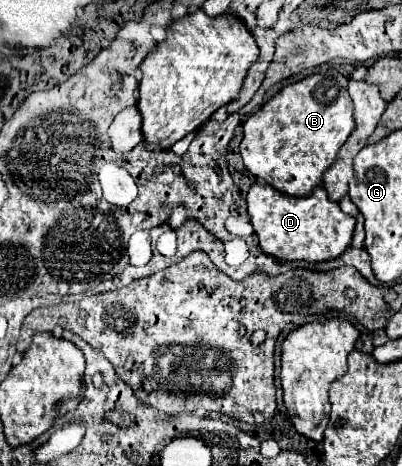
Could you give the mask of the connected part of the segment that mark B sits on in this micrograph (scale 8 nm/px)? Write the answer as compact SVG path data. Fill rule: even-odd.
M329 70L279 90L243 126L245 138L239 152L245 168L287 196L309 196L323 182L323 172L333 164L339 148L355 128L347 82L347 76Z

